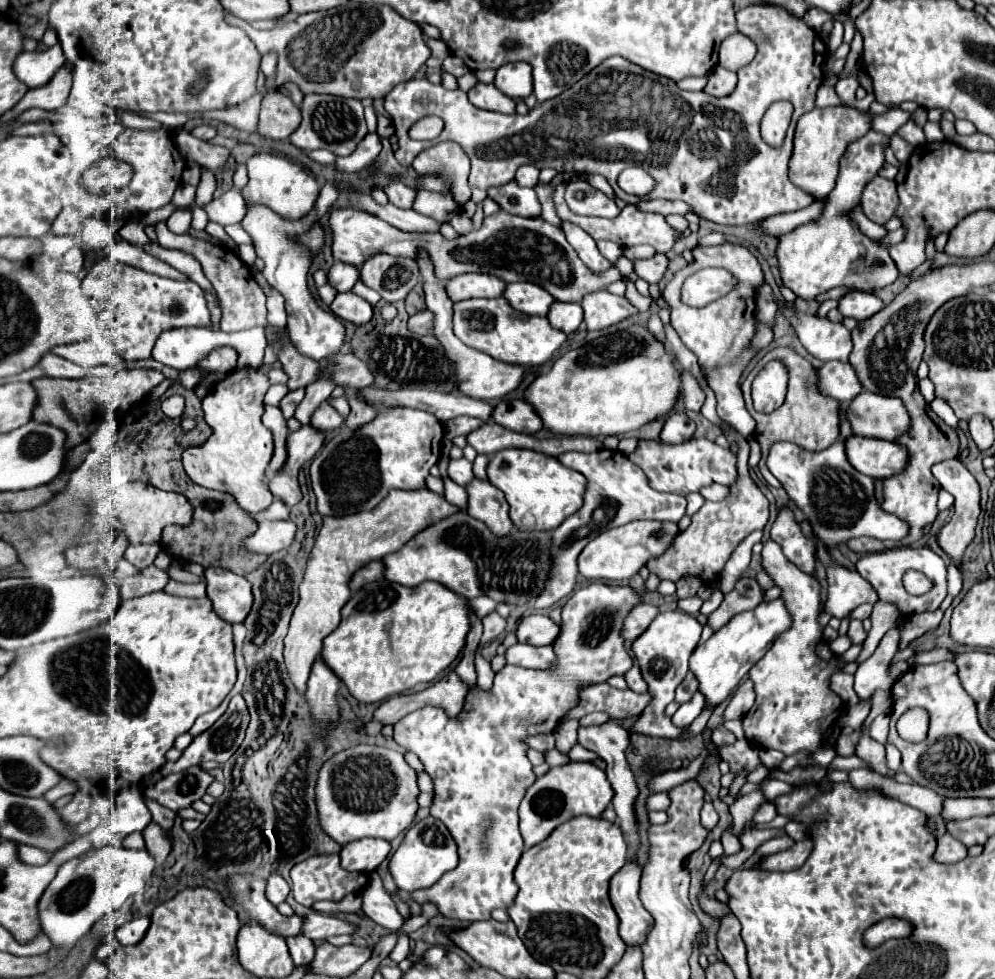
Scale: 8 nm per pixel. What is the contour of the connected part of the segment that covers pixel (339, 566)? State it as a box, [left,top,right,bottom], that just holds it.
[285,487,461,693]

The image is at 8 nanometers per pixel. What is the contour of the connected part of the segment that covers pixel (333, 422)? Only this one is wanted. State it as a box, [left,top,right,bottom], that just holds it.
[311,401,343,431]

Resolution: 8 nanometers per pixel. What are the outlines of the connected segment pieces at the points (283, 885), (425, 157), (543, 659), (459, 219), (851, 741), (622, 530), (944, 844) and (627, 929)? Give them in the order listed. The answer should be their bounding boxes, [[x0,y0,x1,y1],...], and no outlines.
[[265,875,289,905],[413,141,471,205],[505,643,557,669],[451,215,471,235],[835,725,863,757],[579,521,679,581],[933,835,967,863],[611,863,653,945]]

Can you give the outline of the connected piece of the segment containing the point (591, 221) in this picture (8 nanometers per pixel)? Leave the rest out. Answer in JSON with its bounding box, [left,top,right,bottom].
[555,182,677,253]

